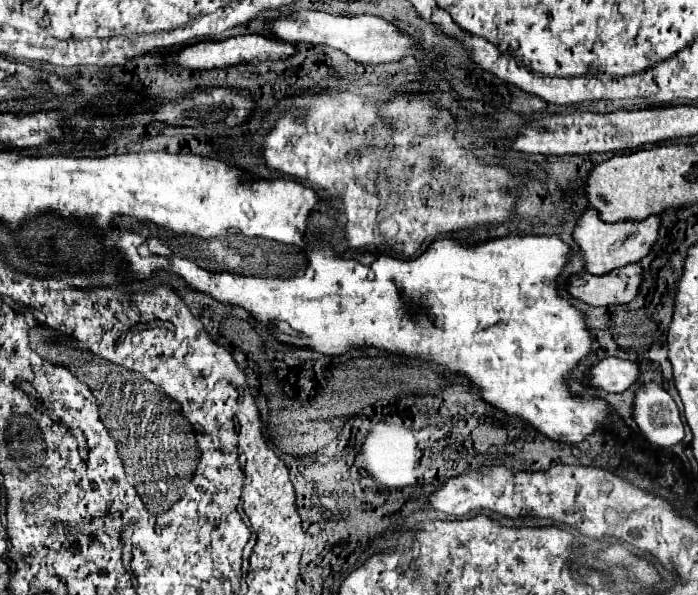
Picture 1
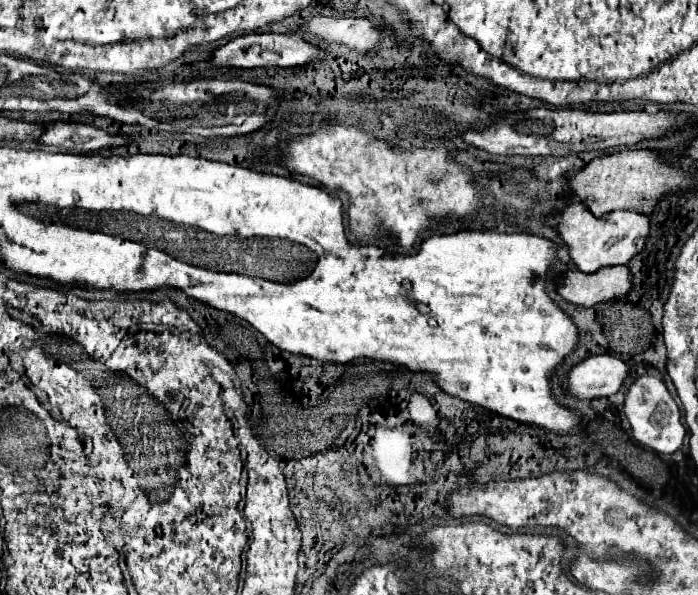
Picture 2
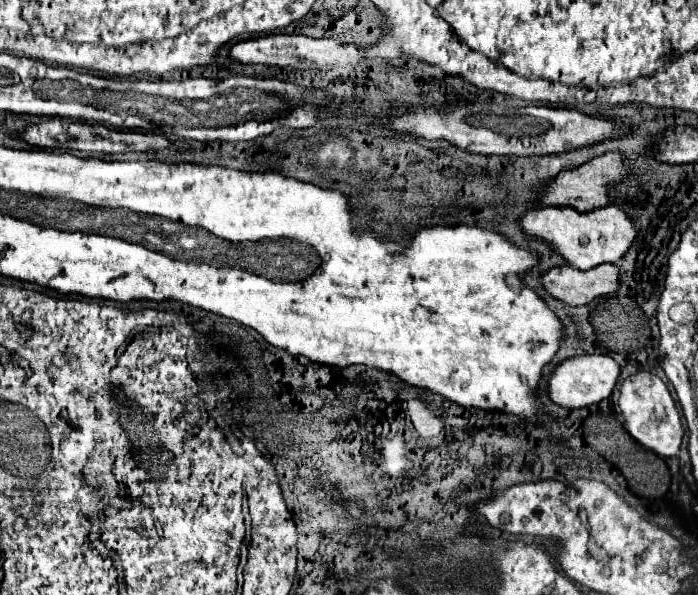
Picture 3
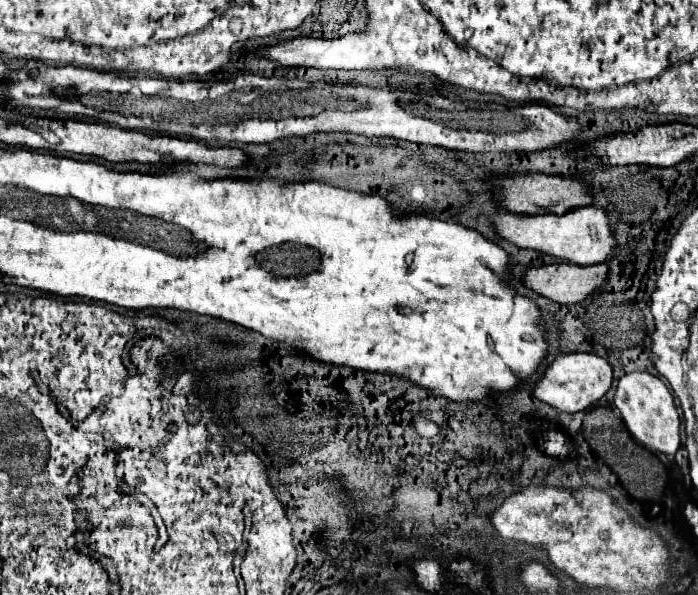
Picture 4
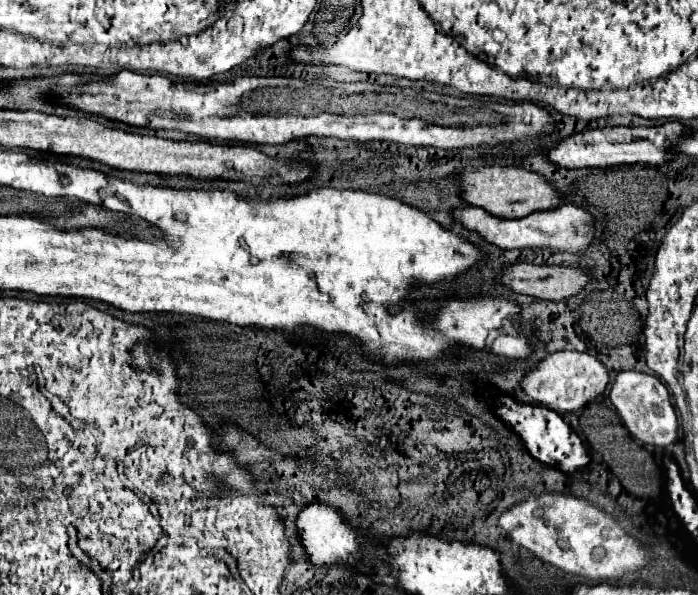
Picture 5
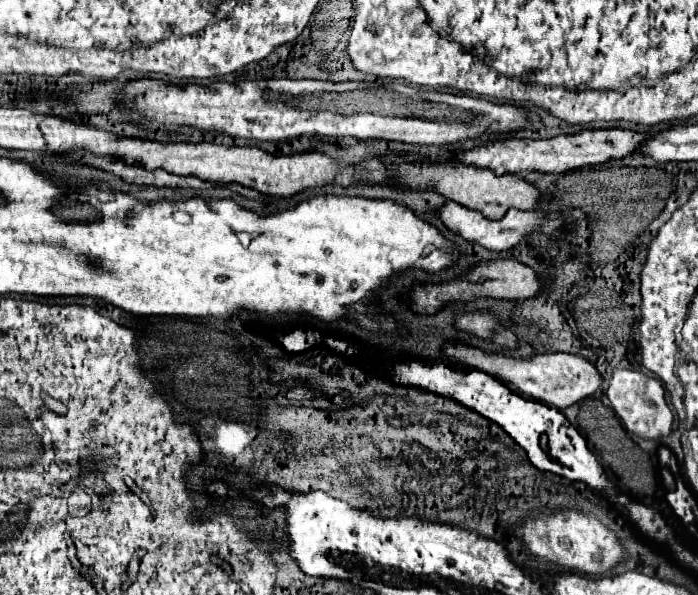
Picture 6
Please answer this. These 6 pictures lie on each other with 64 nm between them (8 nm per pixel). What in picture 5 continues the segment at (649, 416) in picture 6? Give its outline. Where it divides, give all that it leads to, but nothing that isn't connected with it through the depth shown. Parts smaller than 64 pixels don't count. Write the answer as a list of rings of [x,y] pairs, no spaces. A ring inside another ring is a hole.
[[[618,372],[612,390],[610,390],[610,400],[614,408],[618,410],[624,426],[630,430],[630,434],[652,446],[668,448],[670,444],[676,442],[676,430],[678,430],[678,418],[676,412],[670,404],[670,394],[664,382],[656,376],[644,374],[644,372]]]

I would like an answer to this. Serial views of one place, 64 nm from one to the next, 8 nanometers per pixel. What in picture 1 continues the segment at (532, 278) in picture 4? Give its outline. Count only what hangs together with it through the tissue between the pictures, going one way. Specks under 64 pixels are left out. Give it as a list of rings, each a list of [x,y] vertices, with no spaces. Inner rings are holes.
[[[630,264],[602,276],[580,272],[570,276],[568,294],[588,306],[608,306],[630,302],[640,288],[640,266]]]

